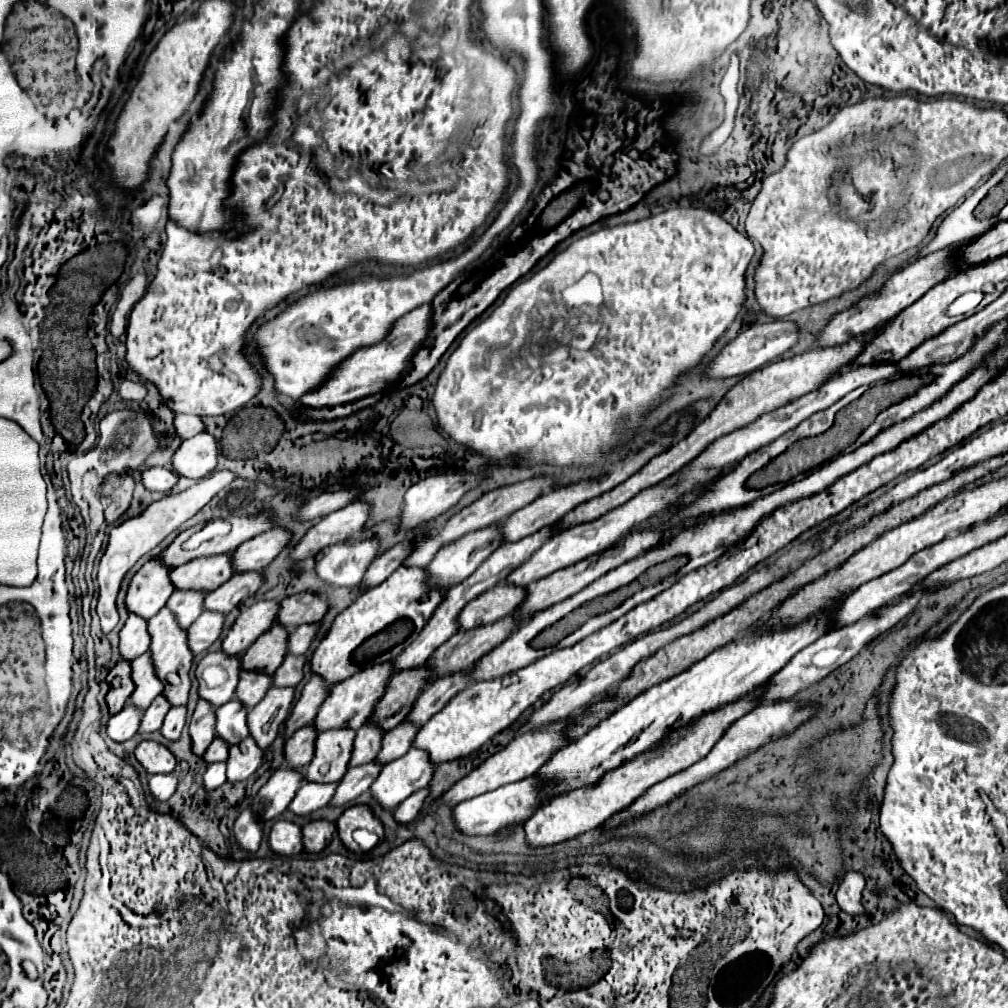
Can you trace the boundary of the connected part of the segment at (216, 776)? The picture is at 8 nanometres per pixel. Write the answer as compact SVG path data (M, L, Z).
M212 763L204 773L204 787L216 789L226 781L226 763Z

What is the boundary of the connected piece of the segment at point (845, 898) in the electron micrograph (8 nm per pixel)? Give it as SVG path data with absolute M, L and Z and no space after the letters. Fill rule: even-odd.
M854 869L846 871L838 885L838 891L836 891L836 901L838 901L840 909L844 909L846 913L852 913L852 915L860 915L864 911L860 905L862 889L864 889L864 875Z

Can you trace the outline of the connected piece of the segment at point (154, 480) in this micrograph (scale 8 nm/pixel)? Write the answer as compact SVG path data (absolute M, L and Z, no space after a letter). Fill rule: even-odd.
M152 467L152 469L146 469L142 473L142 483L150 491L170 493L172 487L178 483L178 477L172 471L164 469L164 467Z

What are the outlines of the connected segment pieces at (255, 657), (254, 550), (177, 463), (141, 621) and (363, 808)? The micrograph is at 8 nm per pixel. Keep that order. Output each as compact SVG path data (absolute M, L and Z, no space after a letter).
M276 623L270 631L260 635L244 653L242 669L274 675L274 671L282 665L284 657L288 655L288 637L288 629L282 623Z
M274 527L264 535L256 535L234 549L232 559L236 561L236 571L252 571L264 569L268 563L276 559L276 555L288 547L292 541L292 533L284 527Z
M202 431L200 435L182 441L182 445L172 457L172 463L180 475L188 479L202 479L216 469L218 455L220 455L218 439L208 431Z
M130 613L126 625L120 631L120 653L122 659L136 659L136 655L142 655L150 647L150 633L148 633L148 621L136 613Z
M352 805L352 807L346 807L344 813L338 817L336 827L338 827L338 835L340 835L342 843L344 843L348 849L356 851L356 853L358 853L360 849L356 847L356 841L352 839L352 831L364 827L364 829L376 833L376 835L380 837L380 841L382 841L382 837L384 837L384 825L382 825L382 821L372 813L372 809L370 809L368 805Z

